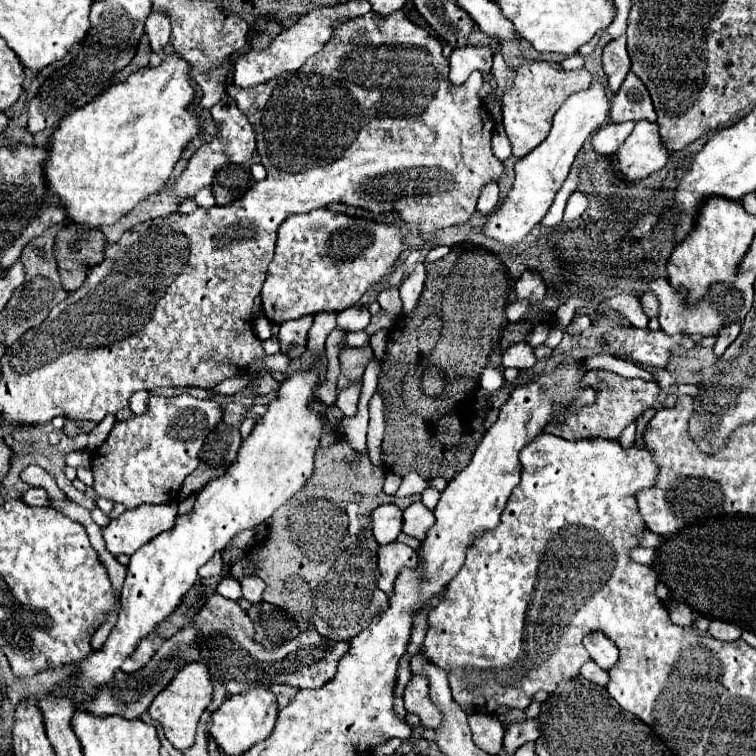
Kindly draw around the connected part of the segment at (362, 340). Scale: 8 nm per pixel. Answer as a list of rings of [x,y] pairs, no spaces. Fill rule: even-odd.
[[[354,331],[354,333],[348,333],[348,339],[345,339],[345,342],[342,346],[350,345],[354,348],[364,347],[366,343],[370,341],[370,335],[366,331]]]

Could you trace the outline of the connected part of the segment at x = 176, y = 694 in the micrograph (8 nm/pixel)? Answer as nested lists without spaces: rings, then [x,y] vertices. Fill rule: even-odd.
[[[190,663],[190,665],[184,665],[184,669],[180,669],[180,673],[170,681],[168,689],[164,689],[164,693],[160,693],[160,697],[156,697],[152,701],[148,713],[154,721],[158,721],[162,725],[166,739],[176,749],[184,751],[194,745],[196,725],[198,725],[202,711],[212,701],[212,691],[214,691],[214,685],[212,685],[206,665],[204,663]]]

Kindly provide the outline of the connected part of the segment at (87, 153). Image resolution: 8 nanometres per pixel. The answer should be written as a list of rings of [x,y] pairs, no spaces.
[[[166,53],[158,67],[146,65],[144,69],[134,71],[126,81],[110,85],[94,101],[78,107],[60,121],[52,135],[50,159],[44,163],[44,175],[48,189],[64,201],[68,219],[86,229],[114,225],[140,201],[166,185],[182,151],[202,131],[198,115],[190,111],[194,99],[190,71],[192,67],[180,53]]]

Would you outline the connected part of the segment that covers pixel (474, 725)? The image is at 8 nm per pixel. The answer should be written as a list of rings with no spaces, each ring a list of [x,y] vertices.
[[[472,713],[468,717],[468,725],[472,731],[472,741],[486,753],[496,755],[500,751],[502,745],[502,737],[504,737],[504,727],[500,725],[500,721],[492,715],[484,715],[484,713]]]

